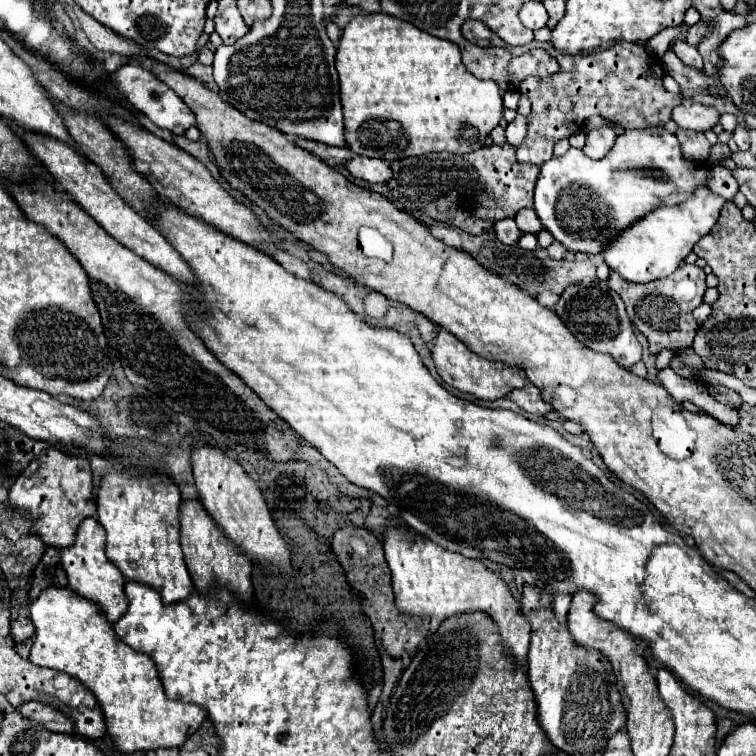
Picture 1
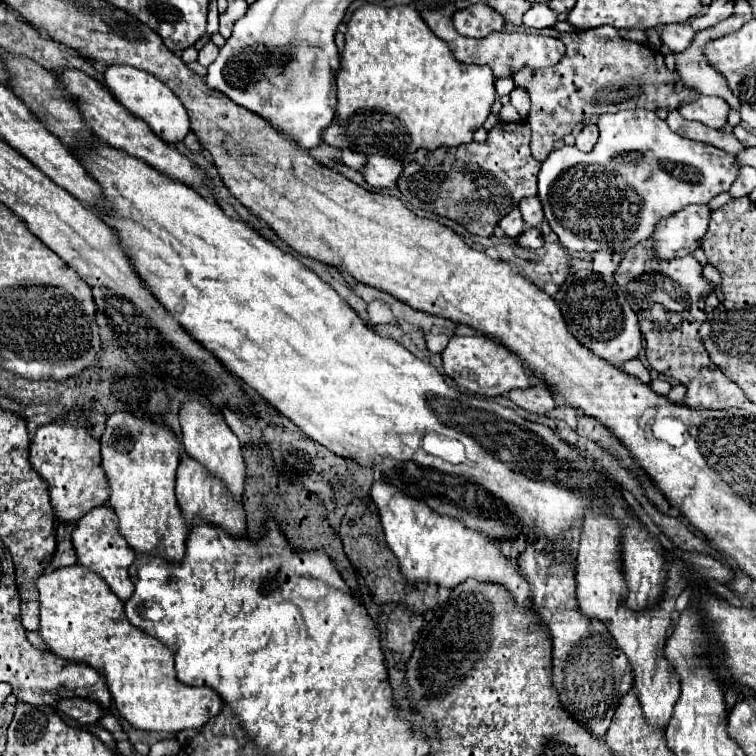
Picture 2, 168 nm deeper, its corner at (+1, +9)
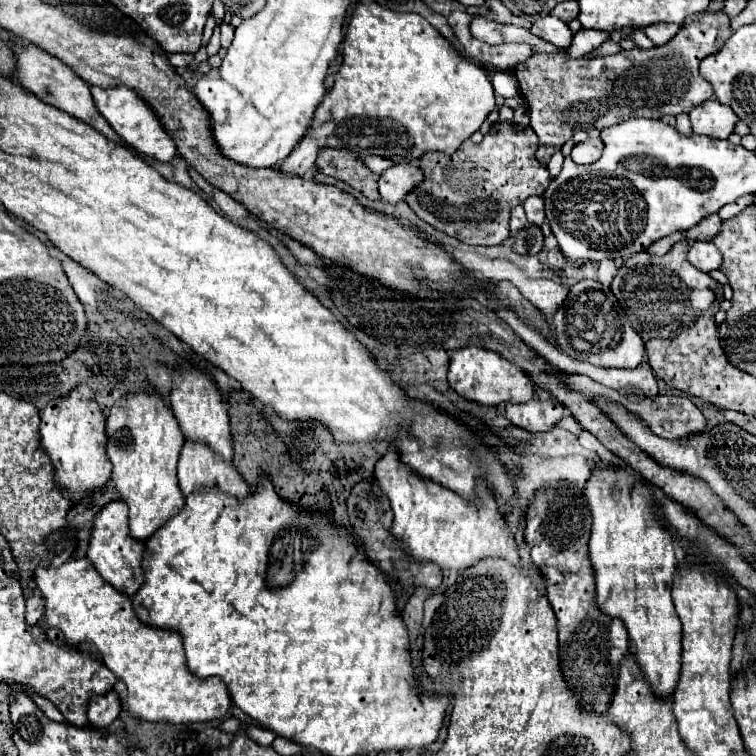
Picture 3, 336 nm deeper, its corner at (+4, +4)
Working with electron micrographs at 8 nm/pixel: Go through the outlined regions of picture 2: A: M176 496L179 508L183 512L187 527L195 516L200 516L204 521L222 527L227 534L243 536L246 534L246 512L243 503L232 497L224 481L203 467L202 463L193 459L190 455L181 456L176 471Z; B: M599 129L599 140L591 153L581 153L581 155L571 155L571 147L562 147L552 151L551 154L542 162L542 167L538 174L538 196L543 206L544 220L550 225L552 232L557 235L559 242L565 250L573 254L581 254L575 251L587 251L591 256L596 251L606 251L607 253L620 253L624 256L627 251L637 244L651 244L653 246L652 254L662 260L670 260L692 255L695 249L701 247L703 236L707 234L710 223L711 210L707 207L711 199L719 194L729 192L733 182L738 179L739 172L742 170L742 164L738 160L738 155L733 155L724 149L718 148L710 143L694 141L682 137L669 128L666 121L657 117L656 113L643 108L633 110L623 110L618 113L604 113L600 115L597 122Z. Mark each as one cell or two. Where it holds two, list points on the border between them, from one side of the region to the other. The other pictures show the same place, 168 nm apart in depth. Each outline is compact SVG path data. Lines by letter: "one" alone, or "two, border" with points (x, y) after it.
A: one
B: two, border (706, 204), (693, 203), (664, 218), (655, 227), (652, 236), (644, 242)

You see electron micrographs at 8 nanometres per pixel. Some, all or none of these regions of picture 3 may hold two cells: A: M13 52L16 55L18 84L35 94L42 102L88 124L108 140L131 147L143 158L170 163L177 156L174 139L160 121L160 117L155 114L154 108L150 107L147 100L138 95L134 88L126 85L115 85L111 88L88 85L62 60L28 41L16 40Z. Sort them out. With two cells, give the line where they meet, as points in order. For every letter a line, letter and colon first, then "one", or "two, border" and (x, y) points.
A: two, border (91, 86), (89, 90), (97, 111), (127, 145)

